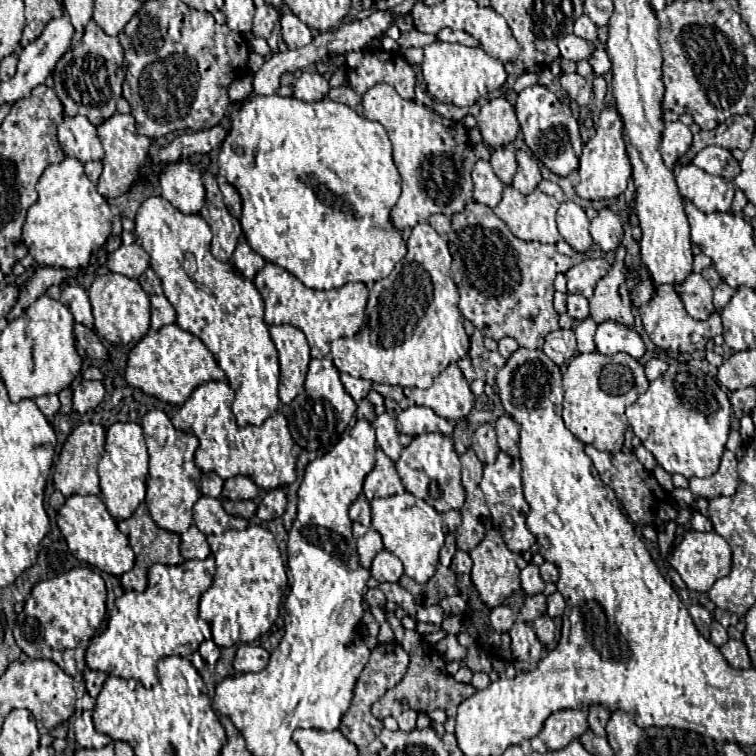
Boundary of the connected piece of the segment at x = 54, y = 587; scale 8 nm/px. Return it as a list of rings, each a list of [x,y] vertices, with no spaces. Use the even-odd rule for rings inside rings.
[[[73,567],[59,577],[37,583],[25,601],[23,617],[23,635],[15,635],[17,645],[31,659],[51,659],[65,673],[75,675],[91,637],[105,617],[105,583],[101,571],[95,567]]]

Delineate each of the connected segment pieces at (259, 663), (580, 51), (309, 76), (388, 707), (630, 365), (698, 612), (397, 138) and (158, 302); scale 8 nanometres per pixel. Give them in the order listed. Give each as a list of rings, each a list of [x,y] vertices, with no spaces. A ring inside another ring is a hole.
[[[243,643],[237,647],[233,667],[239,673],[247,673],[247,671],[261,671],[267,663],[269,663],[269,653],[261,645]]]
[[[567,35],[563,41],[559,41],[559,49],[561,49],[561,57],[569,59],[569,61],[589,59],[589,55],[591,55],[589,43],[577,35]]]
[[[303,71],[303,75],[293,83],[293,95],[301,101],[319,101],[329,93],[329,81],[317,71]]]
[[[393,611],[385,613],[385,619],[389,623],[389,627],[395,633],[397,643],[401,643],[401,647],[409,653],[411,663],[407,669],[407,675],[403,677],[403,681],[394,688],[389,689],[381,699],[376,701],[372,707],[372,713],[380,720],[385,717],[392,716],[398,718],[403,711],[413,709],[416,711],[423,711],[423,713],[431,713],[435,709],[443,709],[449,717],[457,715],[457,707],[461,705],[461,701],[465,699],[465,685],[457,683],[455,679],[449,679],[447,671],[445,671],[445,661],[435,653],[435,649],[423,641],[423,637],[417,631],[409,631],[401,625],[401,619],[397,619],[393,615]],[[445,681],[445,683],[441,683]]]
[[[599,351],[579,353],[569,365],[563,367],[563,421],[565,427],[583,443],[593,445],[599,451],[617,453],[623,447],[623,435],[627,431],[625,409],[637,401],[641,393],[645,393],[649,381],[645,377],[643,365],[625,355],[603,355]]]
[[[691,605],[691,607],[689,607],[689,615],[693,617],[693,623],[695,623],[695,627],[699,629],[699,633],[701,633],[705,639],[709,639],[709,627],[711,627],[711,621],[713,621],[711,613],[709,613],[703,605]]]
[[[387,83],[373,85],[363,95],[363,107],[363,115],[367,119],[379,121],[387,129],[393,143],[393,159],[403,177],[401,197],[391,211],[391,221],[399,231],[425,223],[433,213],[451,217],[471,201],[471,169],[477,157],[461,123],[441,119],[425,105],[401,99],[395,87],[389,87]]]
[[[151,295],[151,322],[150,329],[157,331],[169,323],[175,321],[175,311],[171,307],[171,303],[165,299],[165,295]]]

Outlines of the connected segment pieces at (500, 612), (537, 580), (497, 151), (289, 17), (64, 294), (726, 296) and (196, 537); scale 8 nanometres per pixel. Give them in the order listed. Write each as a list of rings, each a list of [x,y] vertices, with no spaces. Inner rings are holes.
[[[499,605],[499,607],[495,607],[495,609],[491,611],[491,617],[489,617],[489,619],[491,619],[491,625],[493,625],[495,631],[505,633],[505,631],[509,631],[511,625],[515,623],[517,613],[515,613],[509,605]]]
[[[529,563],[523,571],[521,571],[521,587],[527,595],[535,595],[535,593],[541,593],[545,589],[545,583],[539,575],[539,567]]]
[[[507,145],[507,147],[495,147],[491,151],[491,167],[495,171],[495,175],[505,183],[511,185],[513,175],[517,171],[517,159],[515,159],[515,147]]]
[[[285,11],[281,17],[281,27],[283,27],[283,41],[287,43],[289,49],[299,49],[305,47],[313,35],[305,23],[301,23],[291,11]]]
[[[67,285],[61,291],[61,299],[59,299],[65,307],[71,309],[73,317],[77,323],[93,329],[93,315],[91,315],[91,303],[87,297],[87,291],[79,285]]]
[[[721,279],[721,283],[713,289],[713,303],[717,309],[723,309],[735,291]]]
[[[195,525],[181,535],[181,555],[183,559],[207,559],[211,555],[205,535]]]

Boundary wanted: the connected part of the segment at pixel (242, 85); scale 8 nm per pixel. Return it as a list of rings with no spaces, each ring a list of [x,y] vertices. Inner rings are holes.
[[[252,74],[236,79],[229,87],[228,94],[231,102],[245,99],[252,92]]]

